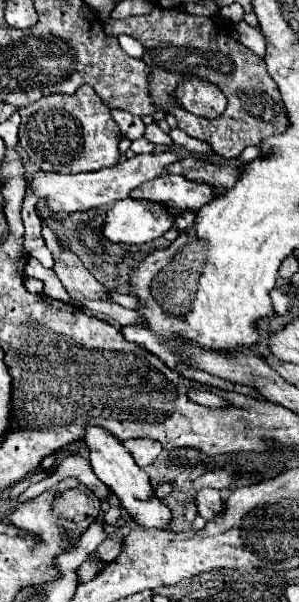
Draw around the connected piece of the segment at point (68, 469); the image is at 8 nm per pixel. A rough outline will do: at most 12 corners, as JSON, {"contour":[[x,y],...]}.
{"contour":[[81,455],[61,459],[49,477],[21,493],[21,501],[53,489],[67,477],[79,479],[99,499],[109,489]]}

